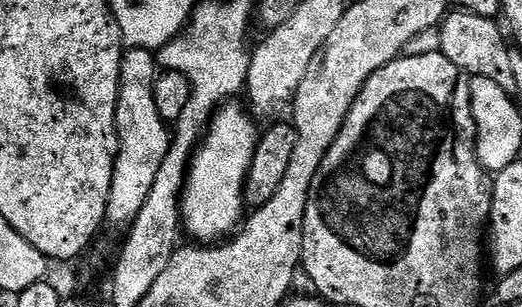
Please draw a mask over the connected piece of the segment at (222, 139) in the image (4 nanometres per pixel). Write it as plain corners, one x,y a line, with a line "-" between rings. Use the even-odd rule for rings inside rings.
227,103
215,113
201,145
194,150
194,159
190,162
186,175
186,187
182,190
182,220
185,232
190,232
194,236
191,238
202,243
218,243
229,238
239,228
244,217
242,209
244,210
246,177
250,174
250,164
258,147
260,129
254,126
255,118
249,112
246,114
240,106
234,104
238,103

